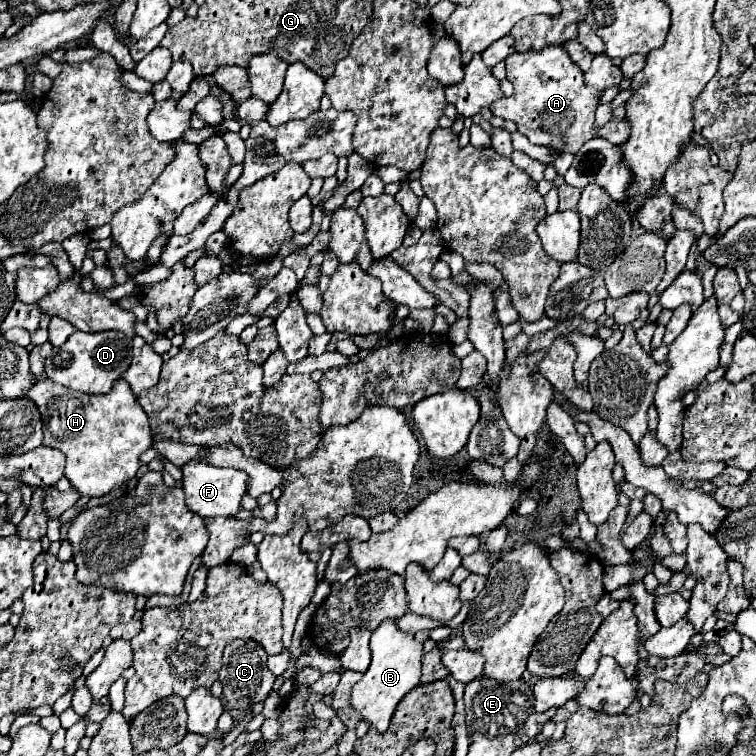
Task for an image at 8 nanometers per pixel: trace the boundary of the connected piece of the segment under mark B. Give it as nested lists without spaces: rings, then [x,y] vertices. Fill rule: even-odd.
[[[383,620],[379,628],[371,636],[371,666],[363,674],[363,678],[353,686],[351,694],[351,706],[363,714],[363,720],[367,720],[371,726],[375,726],[381,734],[389,728],[393,712],[397,704],[403,700],[407,692],[413,690],[413,686],[419,686],[421,678],[421,658],[423,658],[423,644],[415,640],[413,632],[403,632],[397,628],[397,620]]]

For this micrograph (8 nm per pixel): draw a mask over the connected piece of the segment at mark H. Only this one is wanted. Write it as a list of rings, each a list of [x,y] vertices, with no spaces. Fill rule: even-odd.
[[[43,376],[23,392],[23,398],[33,400],[41,412],[43,446],[53,446],[63,454],[69,452],[65,476],[83,496],[105,496],[131,480],[139,470],[139,456],[153,444],[149,418],[123,378],[105,396],[85,396]]]

